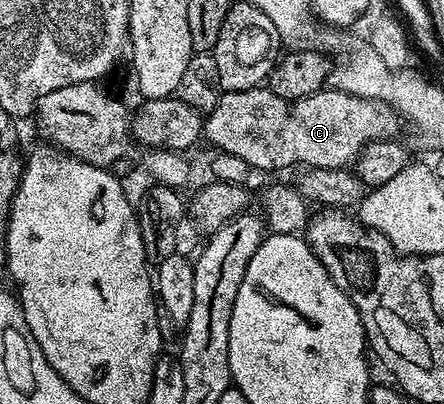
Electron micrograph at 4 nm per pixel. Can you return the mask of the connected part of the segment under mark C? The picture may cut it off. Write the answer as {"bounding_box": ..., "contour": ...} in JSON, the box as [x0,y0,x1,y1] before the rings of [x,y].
{"bounding_box":[203,86,402,172],"contour":[[[261,86],[224,92],[220,103],[207,113],[203,139],[209,140],[213,149],[242,158],[252,170],[261,168],[264,172],[276,172],[295,164],[309,168],[342,168],[349,167],[370,142],[397,137],[400,127],[402,121],[397,112],[381,100],[364,99],[337,88],[323,88],[312,96],[287,100],[274,94],[268,86]]]}

